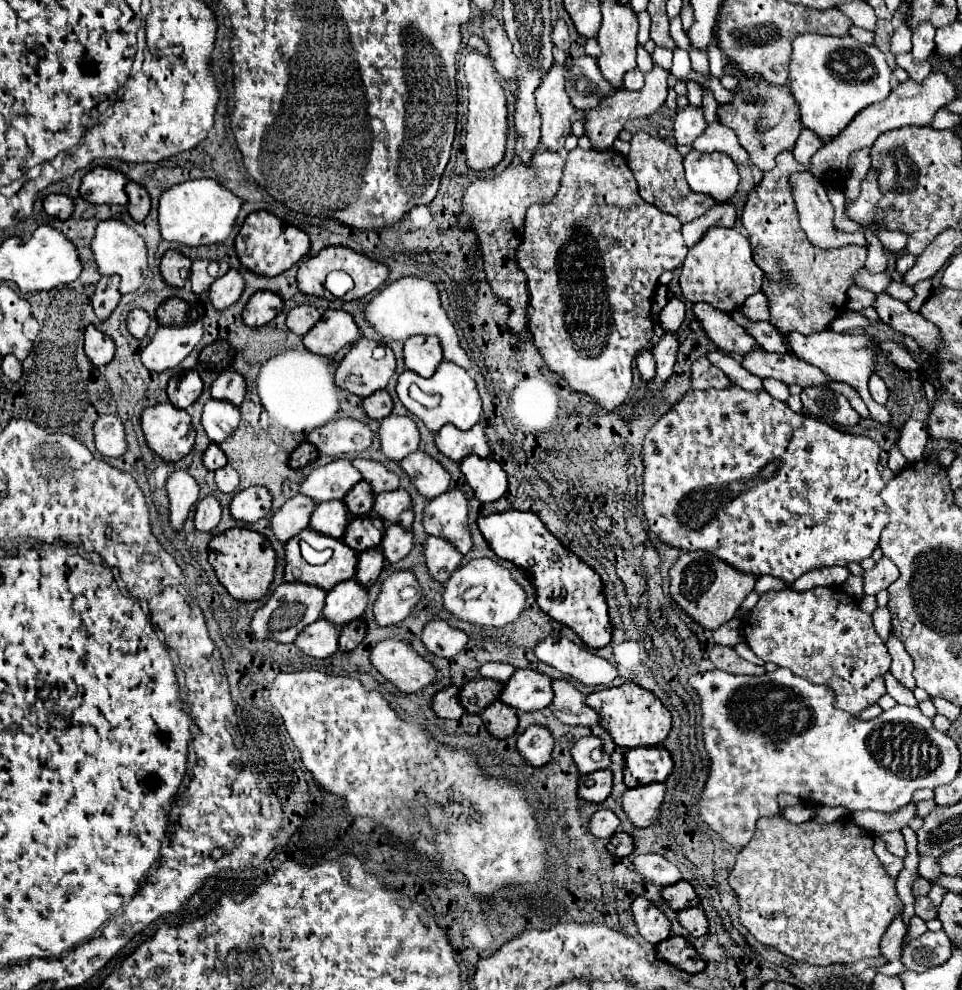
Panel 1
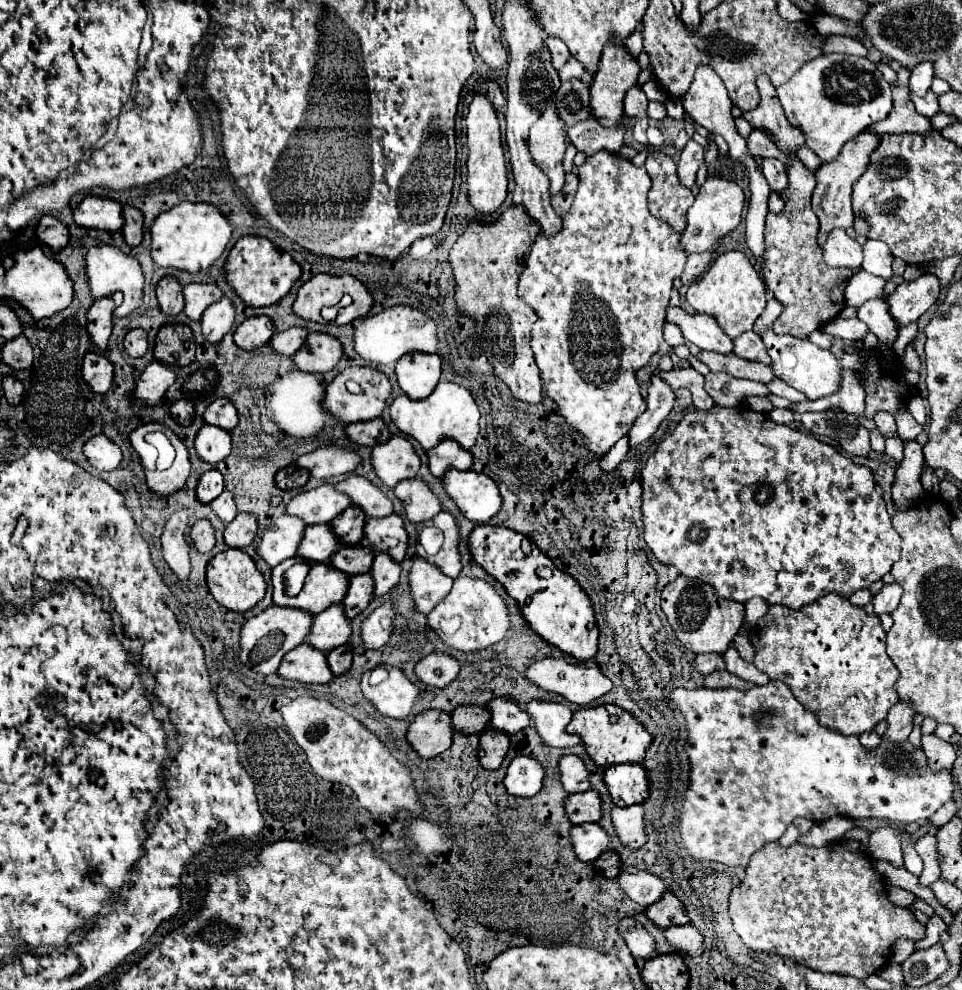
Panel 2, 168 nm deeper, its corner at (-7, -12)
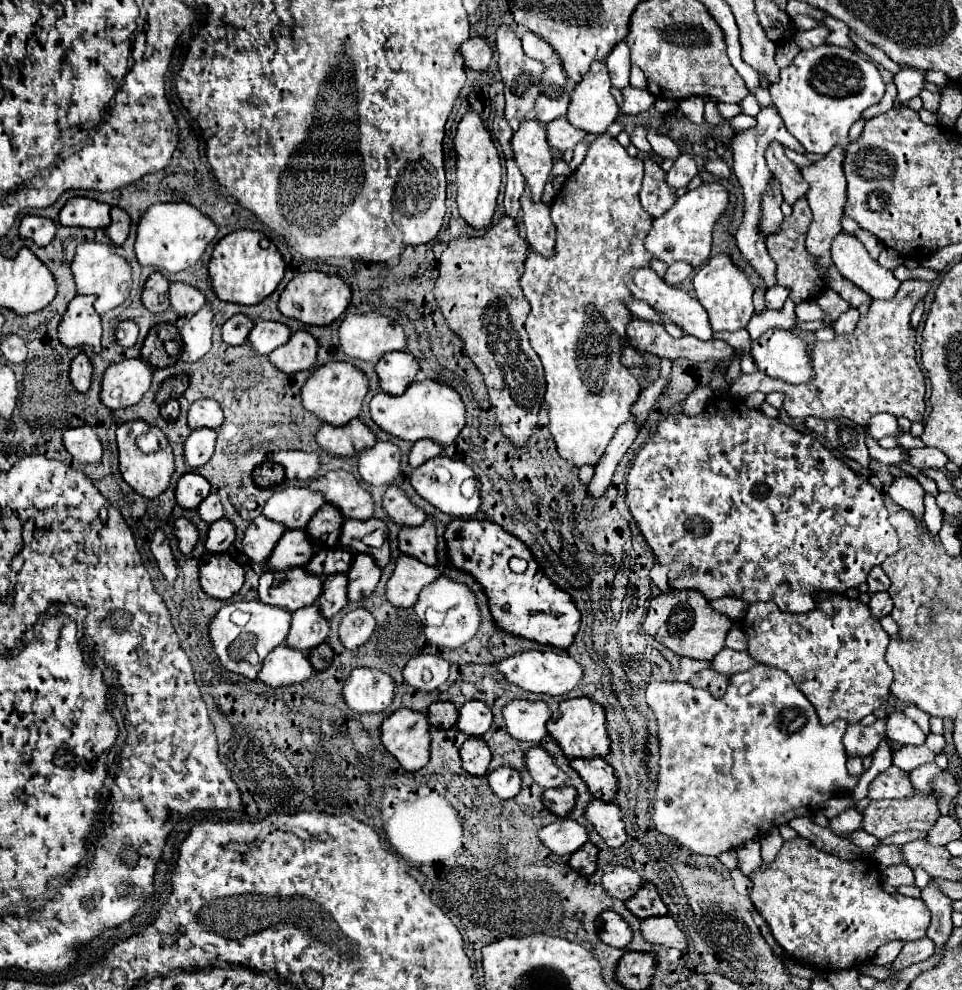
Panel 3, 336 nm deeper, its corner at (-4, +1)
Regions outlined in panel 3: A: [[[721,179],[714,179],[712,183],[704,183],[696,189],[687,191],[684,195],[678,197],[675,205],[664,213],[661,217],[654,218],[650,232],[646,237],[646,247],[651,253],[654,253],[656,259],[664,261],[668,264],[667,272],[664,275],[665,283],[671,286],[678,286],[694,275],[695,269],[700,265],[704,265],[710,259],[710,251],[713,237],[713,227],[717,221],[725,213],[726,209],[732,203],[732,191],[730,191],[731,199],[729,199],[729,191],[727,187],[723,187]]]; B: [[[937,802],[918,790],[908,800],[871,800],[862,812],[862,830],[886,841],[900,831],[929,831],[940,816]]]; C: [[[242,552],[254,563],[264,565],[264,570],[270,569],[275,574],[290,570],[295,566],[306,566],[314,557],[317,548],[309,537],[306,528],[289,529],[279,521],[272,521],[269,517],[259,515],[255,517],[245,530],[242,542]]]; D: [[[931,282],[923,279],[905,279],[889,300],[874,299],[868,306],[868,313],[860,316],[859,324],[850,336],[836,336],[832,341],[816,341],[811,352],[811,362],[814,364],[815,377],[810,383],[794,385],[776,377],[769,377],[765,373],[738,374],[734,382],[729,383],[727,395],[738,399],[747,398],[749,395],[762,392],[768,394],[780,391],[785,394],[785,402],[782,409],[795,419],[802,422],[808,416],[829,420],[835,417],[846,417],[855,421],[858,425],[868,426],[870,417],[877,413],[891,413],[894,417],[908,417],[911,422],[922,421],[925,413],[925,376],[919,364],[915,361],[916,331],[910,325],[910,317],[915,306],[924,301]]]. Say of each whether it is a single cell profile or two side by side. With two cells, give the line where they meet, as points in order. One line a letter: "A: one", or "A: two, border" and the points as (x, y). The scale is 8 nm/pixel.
A: two, border (668, 265), (674, 260), (682, 259), (695, 268)
B: one
C: two, border (286, 528), (278, 538), (269, 559), (264, 565)
D: one

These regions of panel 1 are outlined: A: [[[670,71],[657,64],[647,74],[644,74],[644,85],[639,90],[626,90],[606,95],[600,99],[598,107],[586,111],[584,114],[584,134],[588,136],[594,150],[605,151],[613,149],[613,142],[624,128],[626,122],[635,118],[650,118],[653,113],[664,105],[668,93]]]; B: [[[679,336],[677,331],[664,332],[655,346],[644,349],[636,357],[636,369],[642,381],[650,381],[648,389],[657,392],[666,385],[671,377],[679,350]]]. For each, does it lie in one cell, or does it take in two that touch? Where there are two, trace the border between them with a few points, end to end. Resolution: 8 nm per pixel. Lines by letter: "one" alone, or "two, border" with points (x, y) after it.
A: one
B: two, border (653, 348), (652, 352), (656, 371), (650, 381)

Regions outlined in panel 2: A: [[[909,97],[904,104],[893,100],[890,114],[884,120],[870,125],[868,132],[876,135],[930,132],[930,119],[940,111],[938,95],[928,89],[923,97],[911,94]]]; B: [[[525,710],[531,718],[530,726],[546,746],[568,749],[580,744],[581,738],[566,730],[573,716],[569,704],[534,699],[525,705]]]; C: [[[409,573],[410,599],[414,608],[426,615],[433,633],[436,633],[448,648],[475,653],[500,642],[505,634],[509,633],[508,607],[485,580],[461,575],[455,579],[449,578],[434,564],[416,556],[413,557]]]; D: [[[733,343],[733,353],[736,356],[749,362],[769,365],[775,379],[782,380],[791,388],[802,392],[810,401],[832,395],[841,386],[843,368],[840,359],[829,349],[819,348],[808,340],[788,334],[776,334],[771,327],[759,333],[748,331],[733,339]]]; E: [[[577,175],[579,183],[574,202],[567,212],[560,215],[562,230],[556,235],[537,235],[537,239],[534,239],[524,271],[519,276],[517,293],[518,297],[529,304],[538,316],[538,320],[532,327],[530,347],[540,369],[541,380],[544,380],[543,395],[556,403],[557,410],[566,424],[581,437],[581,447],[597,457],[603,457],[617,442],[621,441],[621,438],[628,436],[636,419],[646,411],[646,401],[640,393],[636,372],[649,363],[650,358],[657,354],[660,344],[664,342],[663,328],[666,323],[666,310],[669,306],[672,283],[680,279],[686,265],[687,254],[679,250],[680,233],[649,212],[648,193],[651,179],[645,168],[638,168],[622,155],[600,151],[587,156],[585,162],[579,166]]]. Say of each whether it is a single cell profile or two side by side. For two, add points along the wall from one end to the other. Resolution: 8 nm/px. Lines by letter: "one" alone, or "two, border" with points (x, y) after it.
A: two, border (910, 98), (913, 106), (929, 119)
B: one
C: two, border (454, 579), (449, 591), (426, 615)
D: two, border (759, 333), (758, 335), (765, 352), (770, 359), (770, 364)
E: one

